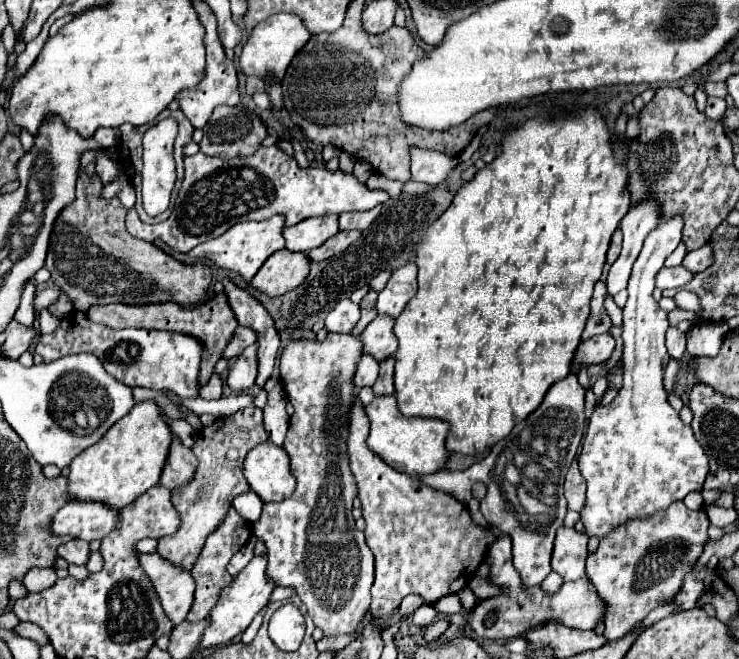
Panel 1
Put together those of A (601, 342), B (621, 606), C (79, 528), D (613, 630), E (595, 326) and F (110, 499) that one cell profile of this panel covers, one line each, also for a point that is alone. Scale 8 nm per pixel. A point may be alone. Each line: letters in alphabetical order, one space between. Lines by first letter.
A
B D
C
E
F

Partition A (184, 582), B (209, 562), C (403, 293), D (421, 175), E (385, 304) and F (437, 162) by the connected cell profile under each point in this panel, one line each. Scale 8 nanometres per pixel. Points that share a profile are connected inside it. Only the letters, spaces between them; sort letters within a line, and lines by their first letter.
A
B
C E
D F

